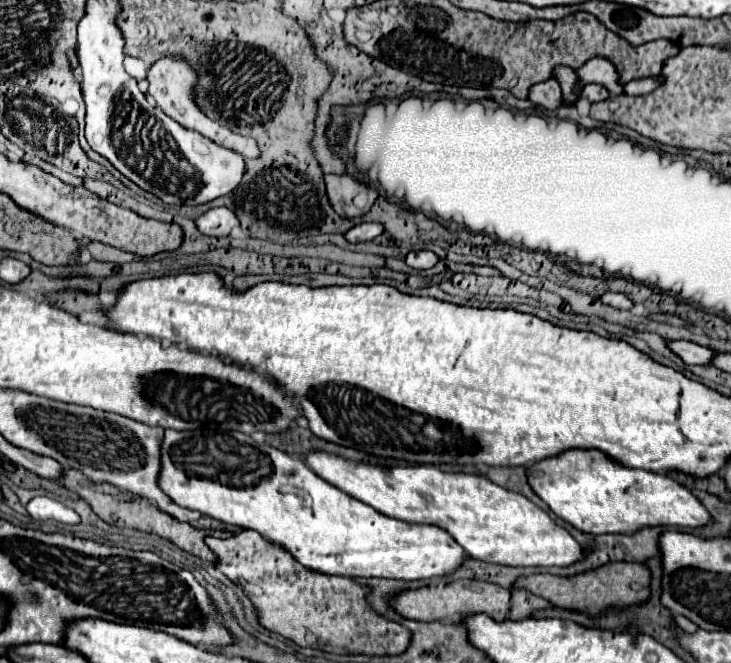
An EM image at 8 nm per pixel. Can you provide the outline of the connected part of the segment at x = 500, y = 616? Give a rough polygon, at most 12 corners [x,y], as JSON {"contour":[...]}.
{"contour":[[479,579],[403,589],[405,619],[461,623],[469,613],[503,621],[509,589]]}

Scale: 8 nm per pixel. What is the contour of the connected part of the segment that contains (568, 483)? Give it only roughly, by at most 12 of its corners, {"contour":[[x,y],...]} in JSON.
{"contour":[[599,449],[537,461],[527,479],[591,535],[701,527],[675,479]]}

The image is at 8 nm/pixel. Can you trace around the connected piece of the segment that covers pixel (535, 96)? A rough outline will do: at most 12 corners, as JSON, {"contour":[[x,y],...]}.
{"contour":[[551,79],[529,89],[529,101],[557,109],[559,97],[551,97]]}

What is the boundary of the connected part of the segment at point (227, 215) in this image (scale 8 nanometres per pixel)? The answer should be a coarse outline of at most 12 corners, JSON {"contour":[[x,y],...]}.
{"contour":[[225,207],[209,209],[197,229],[209,237],[229,237],[239,219]]}

